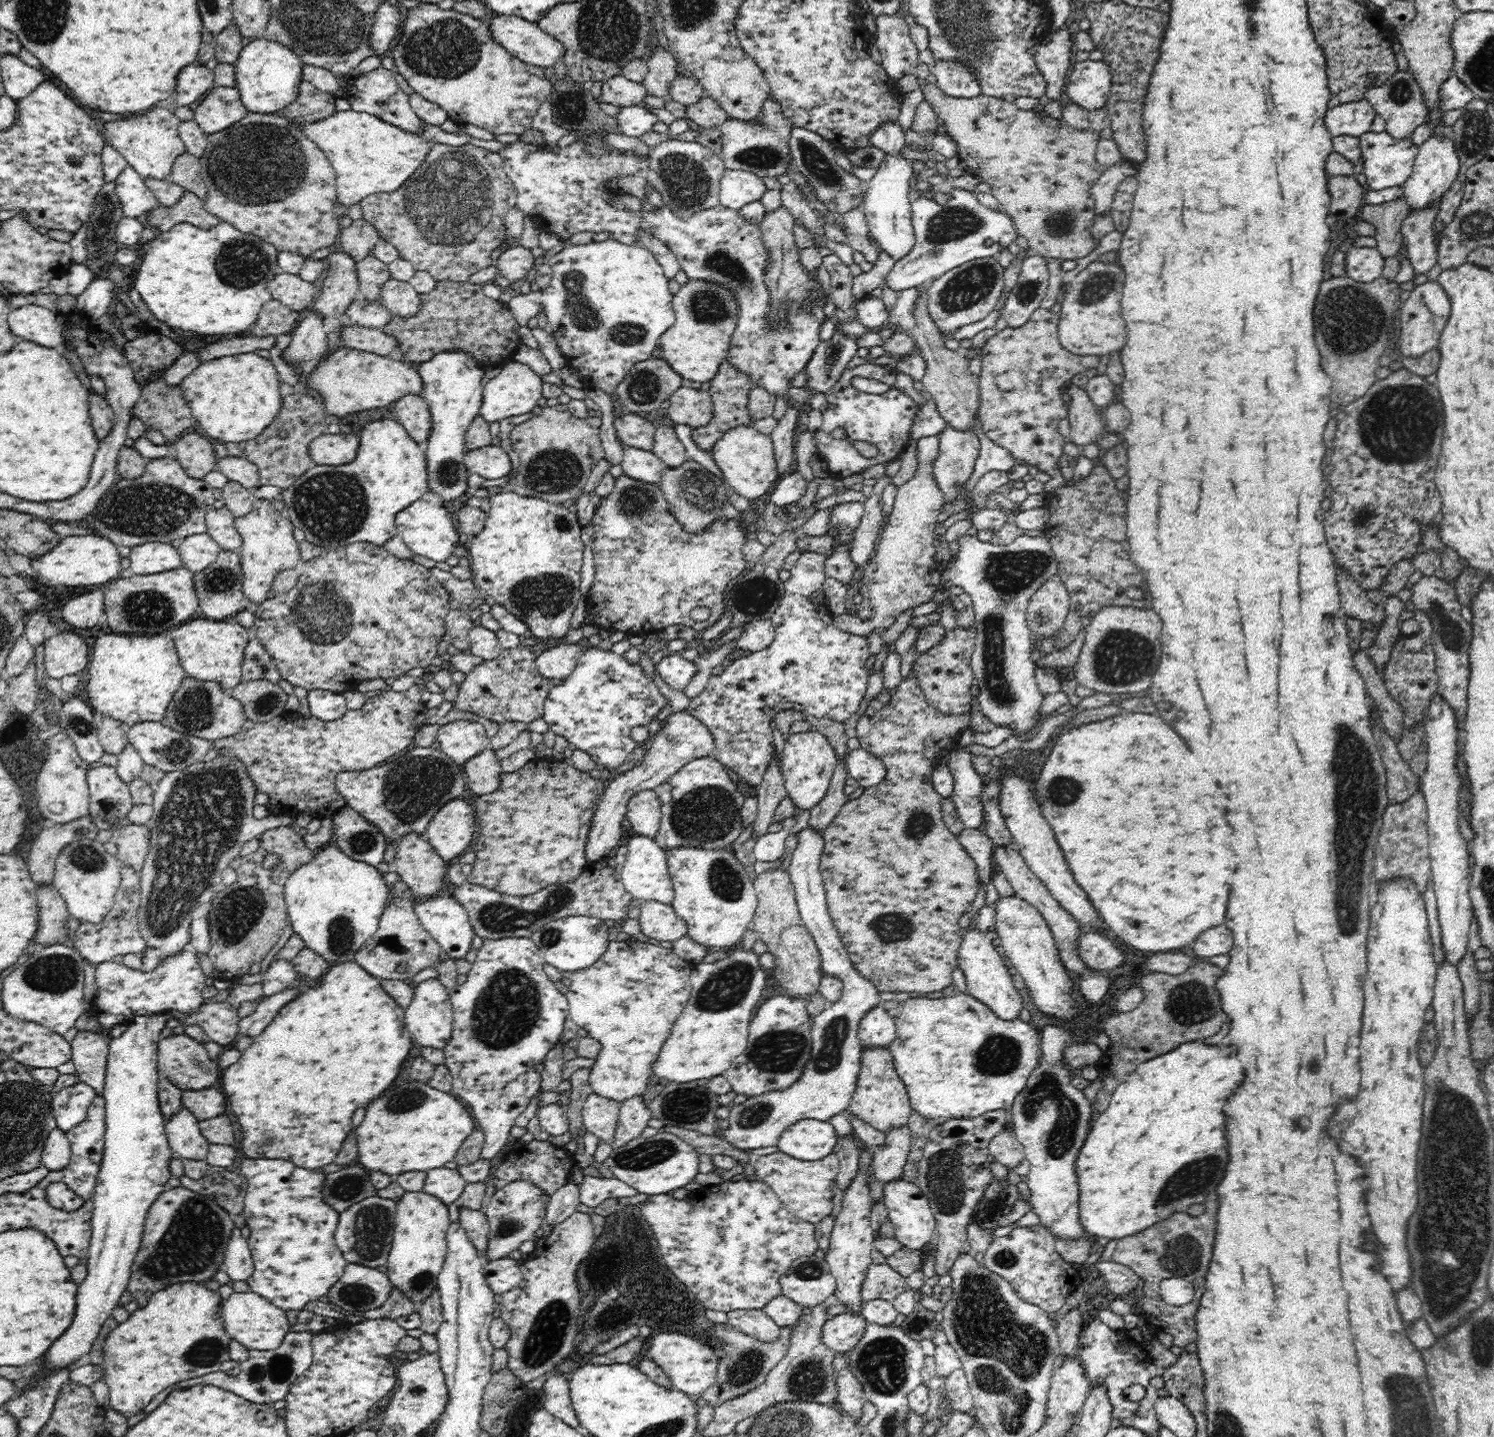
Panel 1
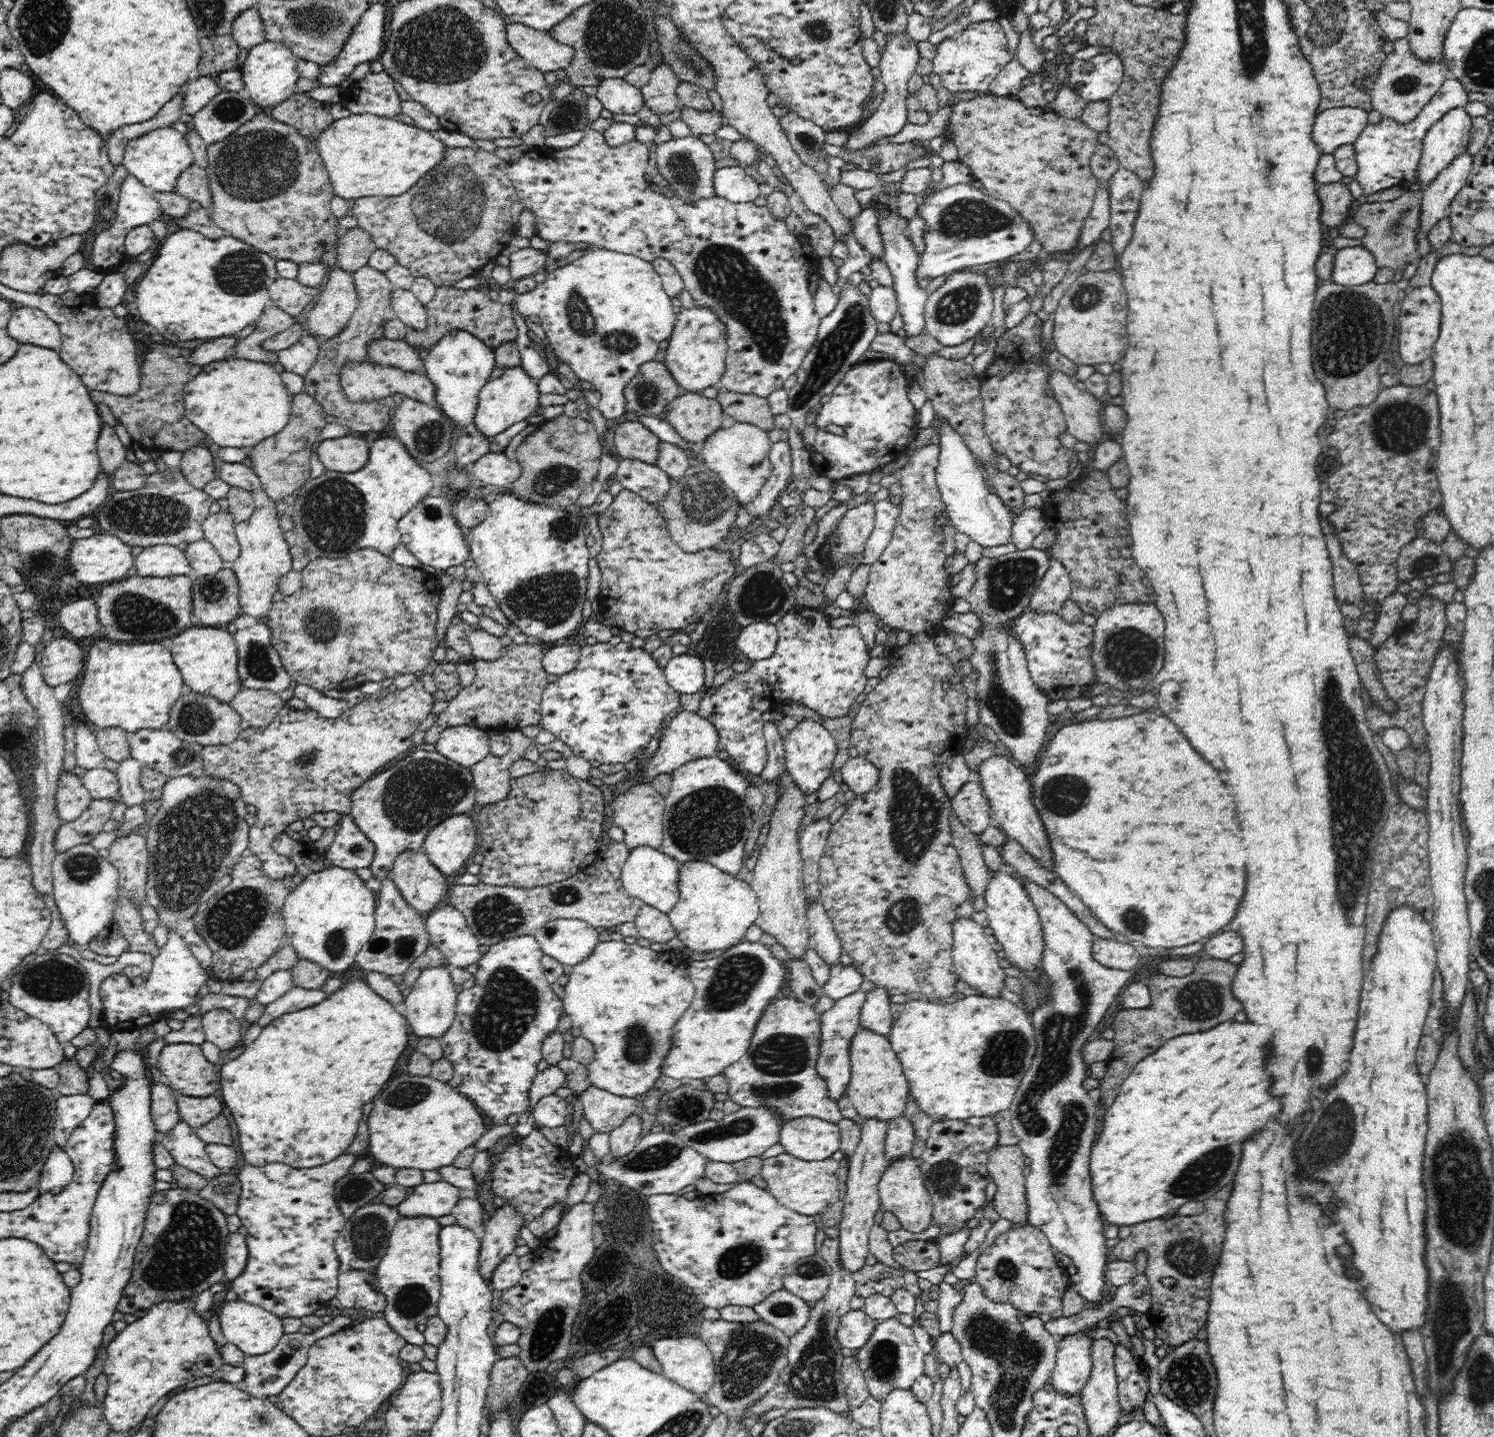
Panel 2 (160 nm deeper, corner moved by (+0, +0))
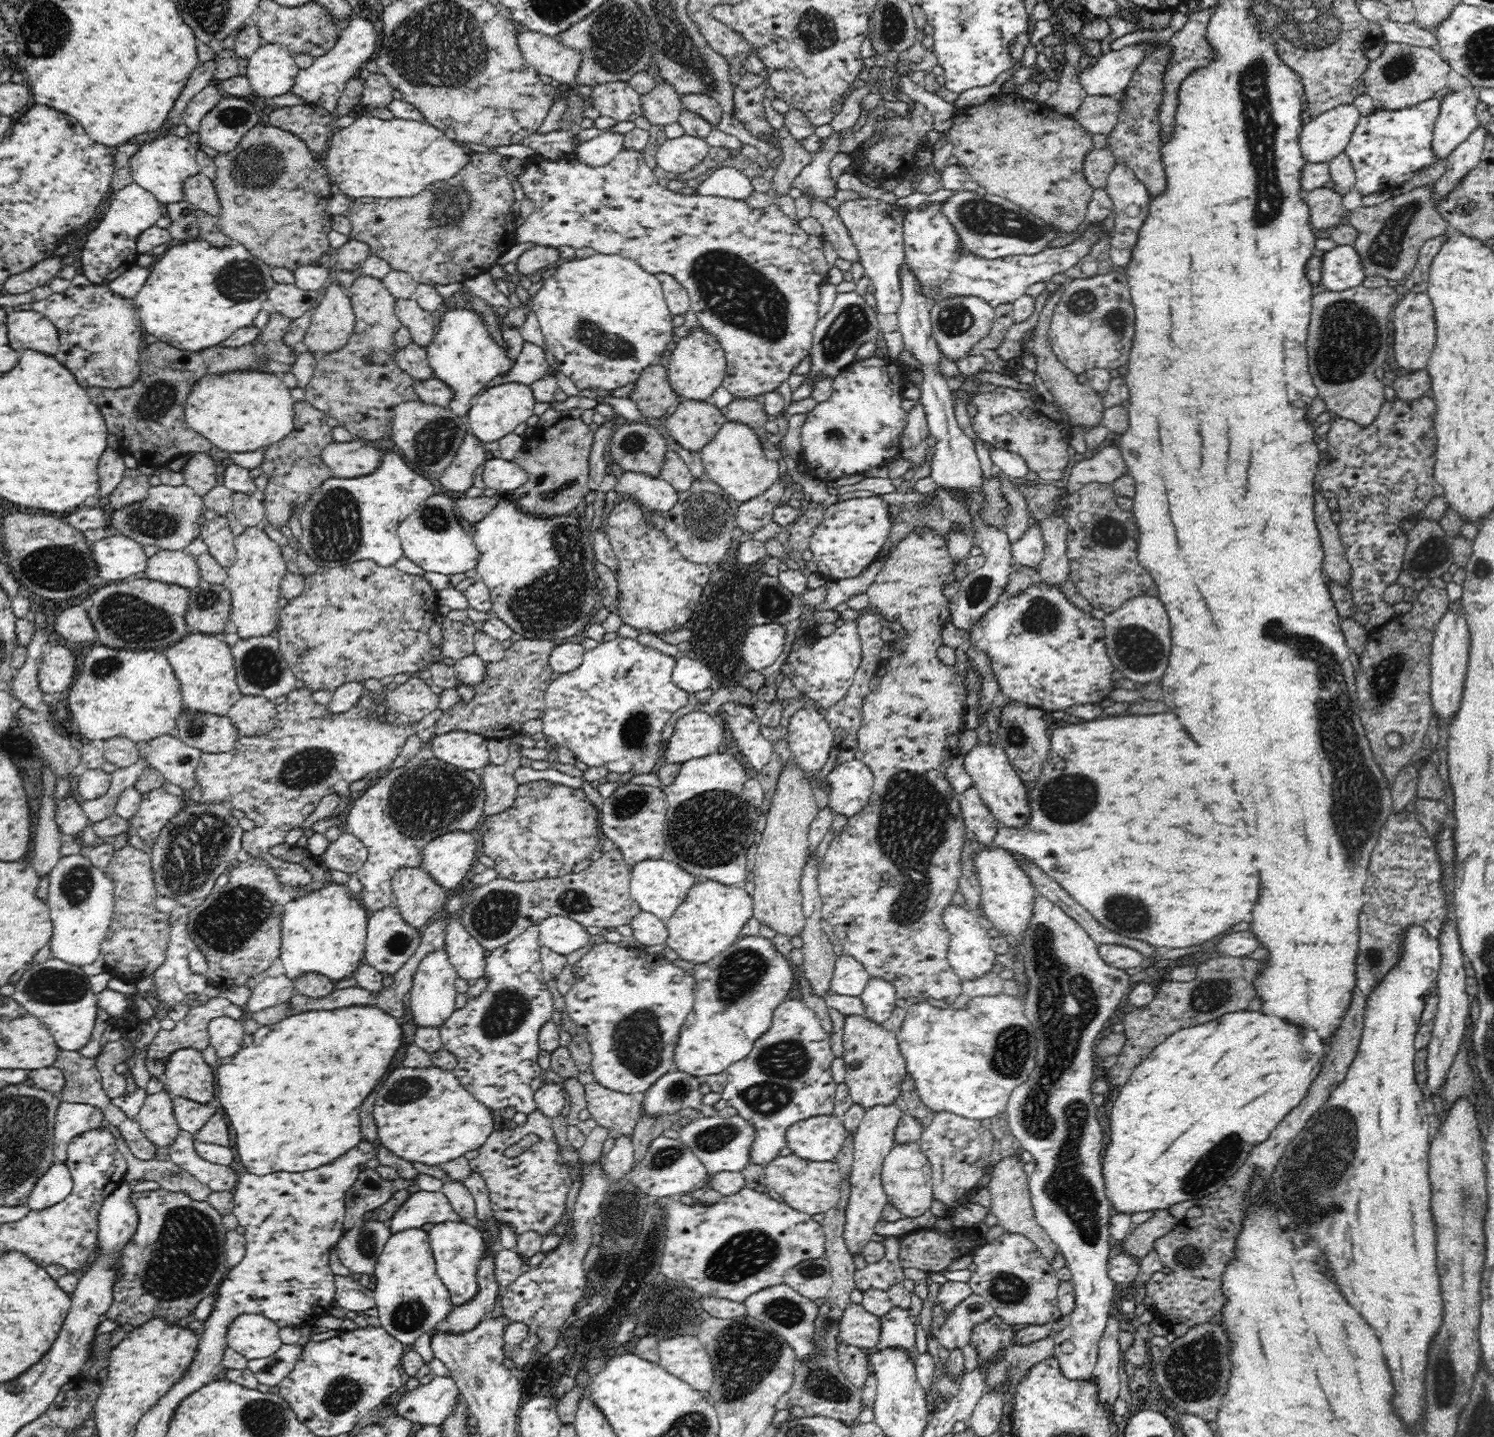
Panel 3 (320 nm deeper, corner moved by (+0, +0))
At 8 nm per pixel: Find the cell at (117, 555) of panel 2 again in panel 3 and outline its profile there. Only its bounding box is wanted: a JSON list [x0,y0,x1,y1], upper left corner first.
[92,535,150,583]

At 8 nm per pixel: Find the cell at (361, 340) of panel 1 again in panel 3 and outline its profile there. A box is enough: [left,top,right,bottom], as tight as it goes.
[395,342,435,381]

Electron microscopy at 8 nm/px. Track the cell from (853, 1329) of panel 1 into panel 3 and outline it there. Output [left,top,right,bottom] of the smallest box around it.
[838,1303,881,1350]

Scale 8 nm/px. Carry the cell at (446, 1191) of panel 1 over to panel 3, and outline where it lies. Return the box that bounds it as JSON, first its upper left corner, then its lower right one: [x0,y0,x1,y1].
[388,1190,462,1235]

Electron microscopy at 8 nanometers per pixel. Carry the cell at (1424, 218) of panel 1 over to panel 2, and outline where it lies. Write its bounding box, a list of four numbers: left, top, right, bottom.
[1417,150,1473,256]

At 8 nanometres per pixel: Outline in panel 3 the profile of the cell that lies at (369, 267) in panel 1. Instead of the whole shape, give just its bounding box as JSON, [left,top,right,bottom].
[305,275,418,443]

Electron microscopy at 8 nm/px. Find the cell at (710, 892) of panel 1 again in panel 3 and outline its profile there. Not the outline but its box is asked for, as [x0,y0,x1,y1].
[664,879,753,965]

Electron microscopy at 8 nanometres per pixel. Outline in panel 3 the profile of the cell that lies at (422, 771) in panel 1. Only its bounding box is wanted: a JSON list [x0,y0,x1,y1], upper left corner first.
[342,755,485,914]

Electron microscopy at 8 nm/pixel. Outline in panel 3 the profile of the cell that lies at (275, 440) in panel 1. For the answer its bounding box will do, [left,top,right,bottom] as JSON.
[260,400,335,530]

